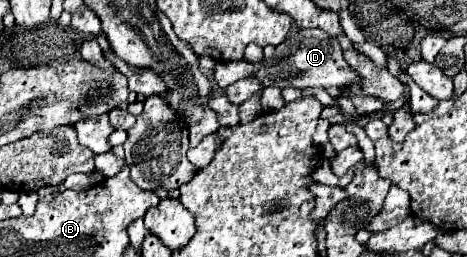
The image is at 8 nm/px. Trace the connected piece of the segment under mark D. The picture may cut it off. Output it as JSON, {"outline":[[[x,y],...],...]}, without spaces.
{"outline":[[[291,28],[287,38],[277,46],[275,56],[265,60],[263,66],[255,72],[261,78],[263,86],[277,86],[277,88],[349,88],[353,84],[361,84],[363,78],[347,64],[343,58],[343,50],[339,48],[337,40],[331,40],[321,28]]]}

